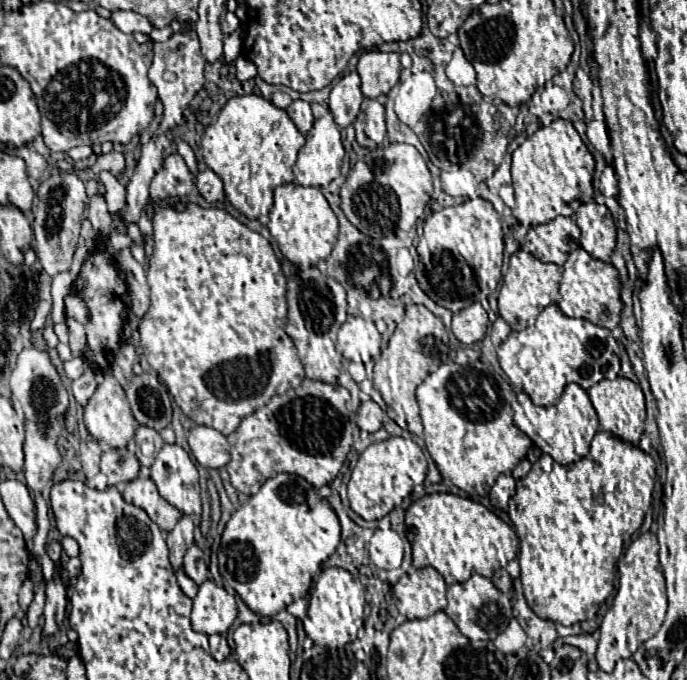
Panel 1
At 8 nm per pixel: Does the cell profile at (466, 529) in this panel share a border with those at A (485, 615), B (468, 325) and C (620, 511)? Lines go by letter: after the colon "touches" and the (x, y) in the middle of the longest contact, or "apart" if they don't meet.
A: touches (469, 578)
B: apart
C: touches (518, 540)

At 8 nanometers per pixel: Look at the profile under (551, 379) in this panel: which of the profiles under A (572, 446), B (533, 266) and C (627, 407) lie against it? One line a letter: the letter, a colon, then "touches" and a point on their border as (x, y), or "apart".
A: touches (562, 393)
B: touches (536, 319)
C: touches (601, 380)

